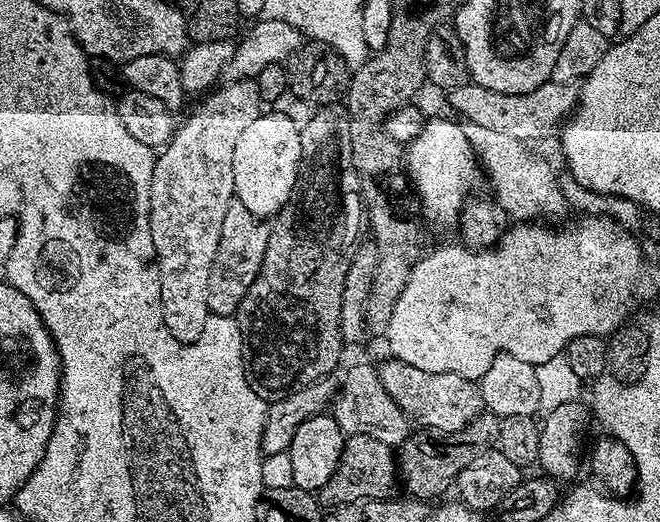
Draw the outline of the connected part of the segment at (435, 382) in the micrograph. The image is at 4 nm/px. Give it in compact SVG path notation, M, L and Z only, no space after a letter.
M388 358L384 365L379 365L378 371L382 386L386 386L386 394L390 394L390 398L394 398L396 405L408 415L409 421L421 429L433 428L436 434L457 432L485 411L479 383L462 378L462 374L418 370L416 366L395 358Z

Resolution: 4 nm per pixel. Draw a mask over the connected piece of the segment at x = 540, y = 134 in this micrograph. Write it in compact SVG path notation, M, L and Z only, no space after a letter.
M549 80L538 86L538 90L530 90L530 94L498 94L498 90L486 90L486 86L469 82L447 89L446 96L449 106L457 112L455 115L461 121L483 126L485 130L494 130L497 134L510 134L510 138L533 142L546 139L552 131L553 135L558 125L573 115L578 103L578 88L576 84L559 84Z

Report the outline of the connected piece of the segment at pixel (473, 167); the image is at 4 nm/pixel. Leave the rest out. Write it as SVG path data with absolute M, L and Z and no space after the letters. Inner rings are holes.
M425 119L418 138L407 145L406 168L408 164L408 176L416 187L416 196L420 199L425 218L432 224L455 229L459 225L461 212L476 192L474 190L480 180L482 184L482 168L466 138L464 124L452 120Z

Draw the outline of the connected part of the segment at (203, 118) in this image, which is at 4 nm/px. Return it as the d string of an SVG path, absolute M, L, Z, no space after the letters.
M232 80L221 83L219 87L209 91L201 100L204 101L197 108L196 113L185 124L183 121L177 127L172 141L157 155L154 178L150 182L150 234L154 238L156 265L160 271L160 301L164 311L164 325L179 344L195 344L201 336L205 335L207 328L204 327L207 326L208 320L210 321L208 303L206 302L206 290L210 286L210 266L214 262L214 254L218 254L218 238L222 238L222 218L226 218L226 210L234 203L236 195L234 190L234 148L238 138L242 138L244 131L250 127L250 122L254 122L254 118L258 118L262 114L262 101L255 80Z

